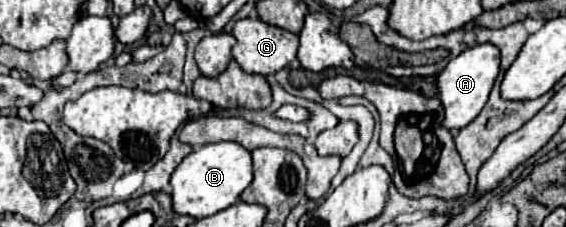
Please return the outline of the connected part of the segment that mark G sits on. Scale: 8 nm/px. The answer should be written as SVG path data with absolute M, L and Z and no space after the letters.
M242 18L242 20L238 20L234 24L232 34L236 38L236 46L232 48L232 56L244 72L268 76L268 74L274 74L274 72L282 70L284 66L288 66L296 58L298 36L284 30L284 28L270 26L270 24L262 22L260 18Z

